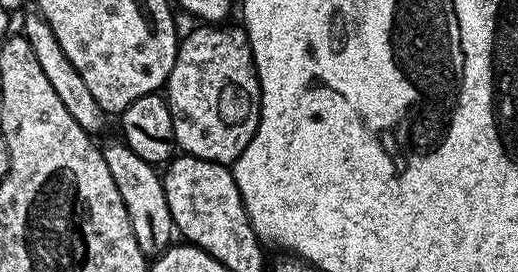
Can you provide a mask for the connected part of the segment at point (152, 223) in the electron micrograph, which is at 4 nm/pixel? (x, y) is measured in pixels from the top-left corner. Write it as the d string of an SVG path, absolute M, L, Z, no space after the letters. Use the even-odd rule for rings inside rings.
M122 140L111 142L108 146L104 145L102 151L105 164L109 164L109 176L113 176L113 184L117 184L121 192L121 200L129 212L129 224L133 224L133 236L137 236L137 248L141 248L141 252L148 256L162 254L168 246L172 245L171 234L174 235L176 229L169 212L169 200L165 200L165 188L160 171L152 163L141 160L141 156L137 156L137 152L130 150Z

